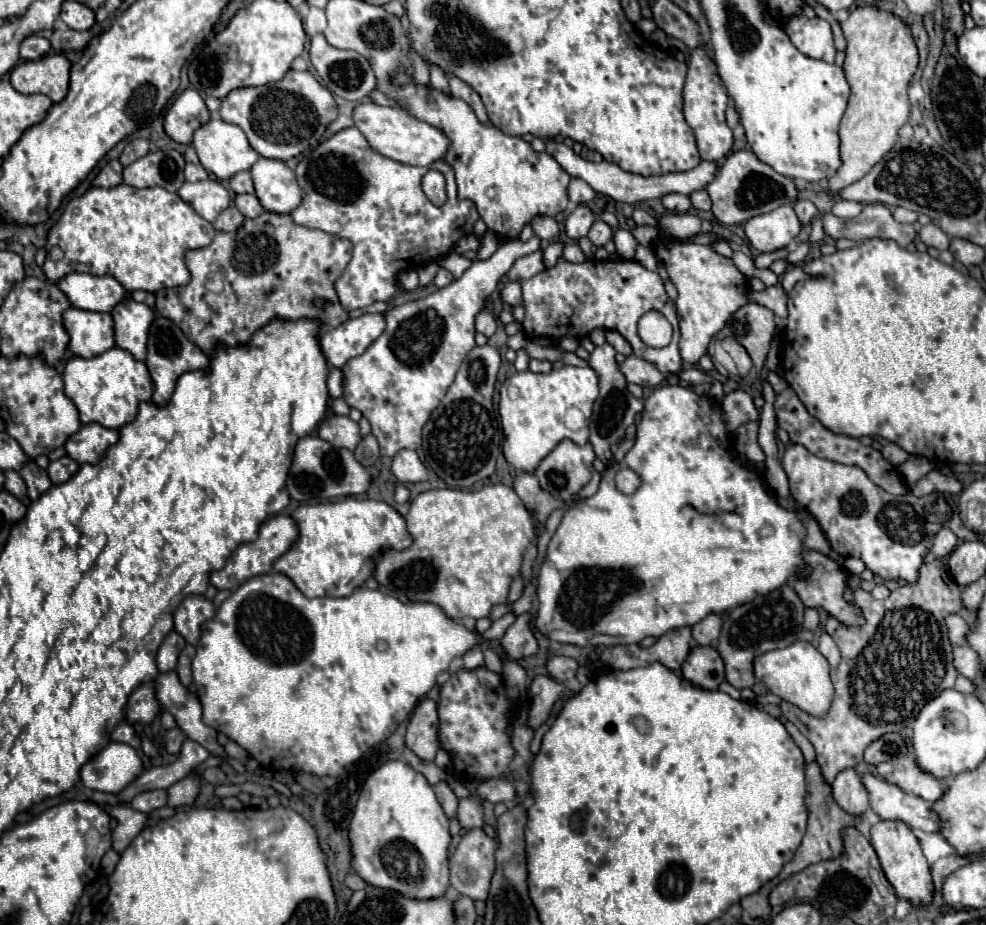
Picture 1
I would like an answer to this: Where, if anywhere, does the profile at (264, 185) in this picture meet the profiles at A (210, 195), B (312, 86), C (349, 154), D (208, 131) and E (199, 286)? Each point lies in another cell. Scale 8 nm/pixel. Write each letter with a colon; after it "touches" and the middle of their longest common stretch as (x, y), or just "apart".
A: apart
B: touches (273, 158)
C: touches (300, 188)
D: touches (254, 163)
E: touches (277, 212)

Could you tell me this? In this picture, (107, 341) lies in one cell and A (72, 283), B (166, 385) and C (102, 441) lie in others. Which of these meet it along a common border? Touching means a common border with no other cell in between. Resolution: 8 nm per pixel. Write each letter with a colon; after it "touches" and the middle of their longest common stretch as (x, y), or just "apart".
A: touches (90, 310)
B: apart
C: apart

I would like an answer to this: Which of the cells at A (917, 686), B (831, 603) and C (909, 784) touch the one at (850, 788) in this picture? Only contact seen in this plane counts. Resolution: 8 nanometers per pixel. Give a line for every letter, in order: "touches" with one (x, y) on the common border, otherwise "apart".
A: touches (842, 770)
B: apart
C: apart

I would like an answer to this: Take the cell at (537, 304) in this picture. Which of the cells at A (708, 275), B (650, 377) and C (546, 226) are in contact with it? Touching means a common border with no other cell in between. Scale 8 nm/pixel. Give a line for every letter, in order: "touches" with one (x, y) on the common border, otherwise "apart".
A: touches (679, 333)
B: touches (650, 362)
C: apart

